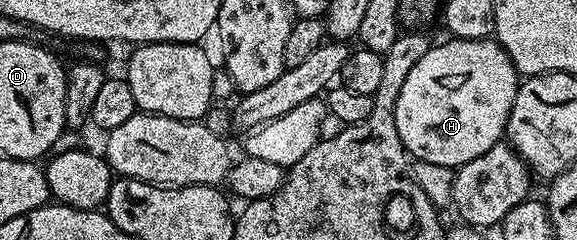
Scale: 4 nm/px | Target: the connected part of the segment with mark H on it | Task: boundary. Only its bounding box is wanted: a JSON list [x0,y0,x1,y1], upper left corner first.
[393,38,519,167]

